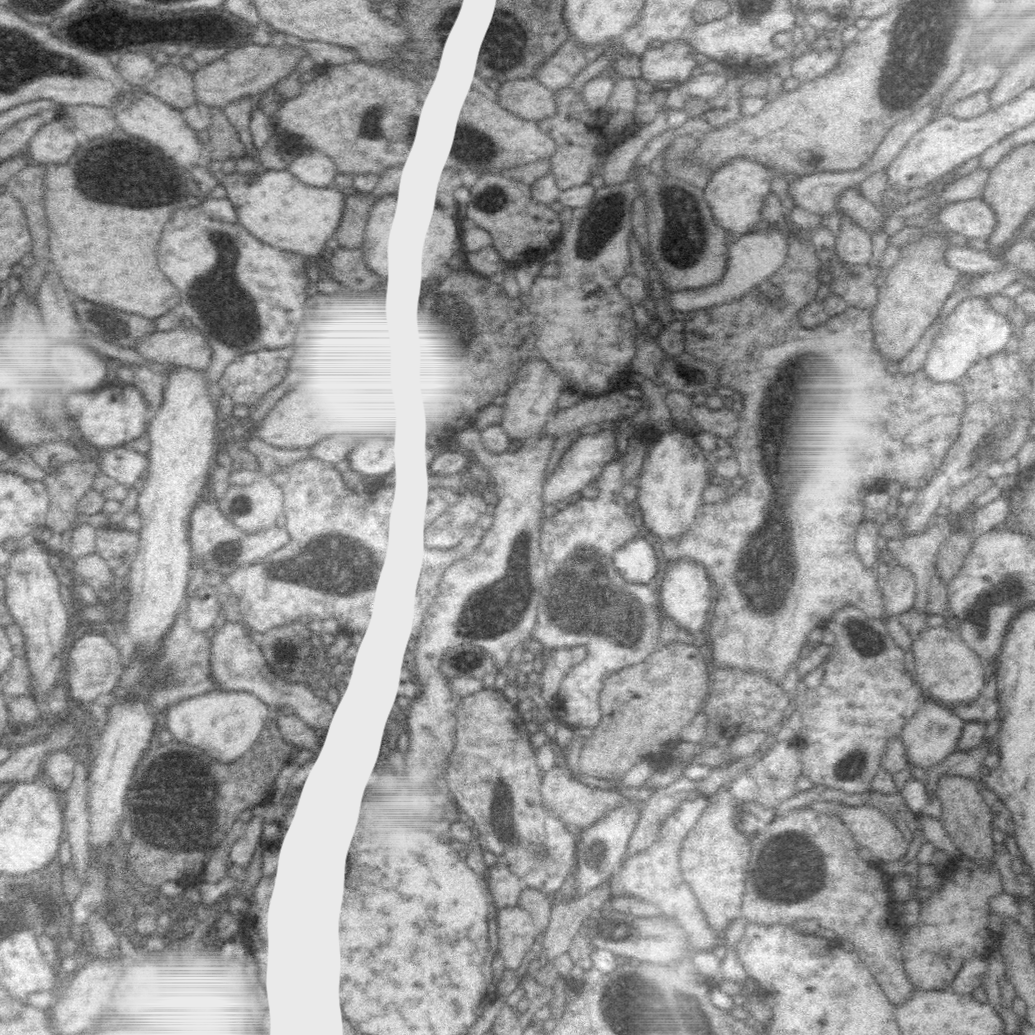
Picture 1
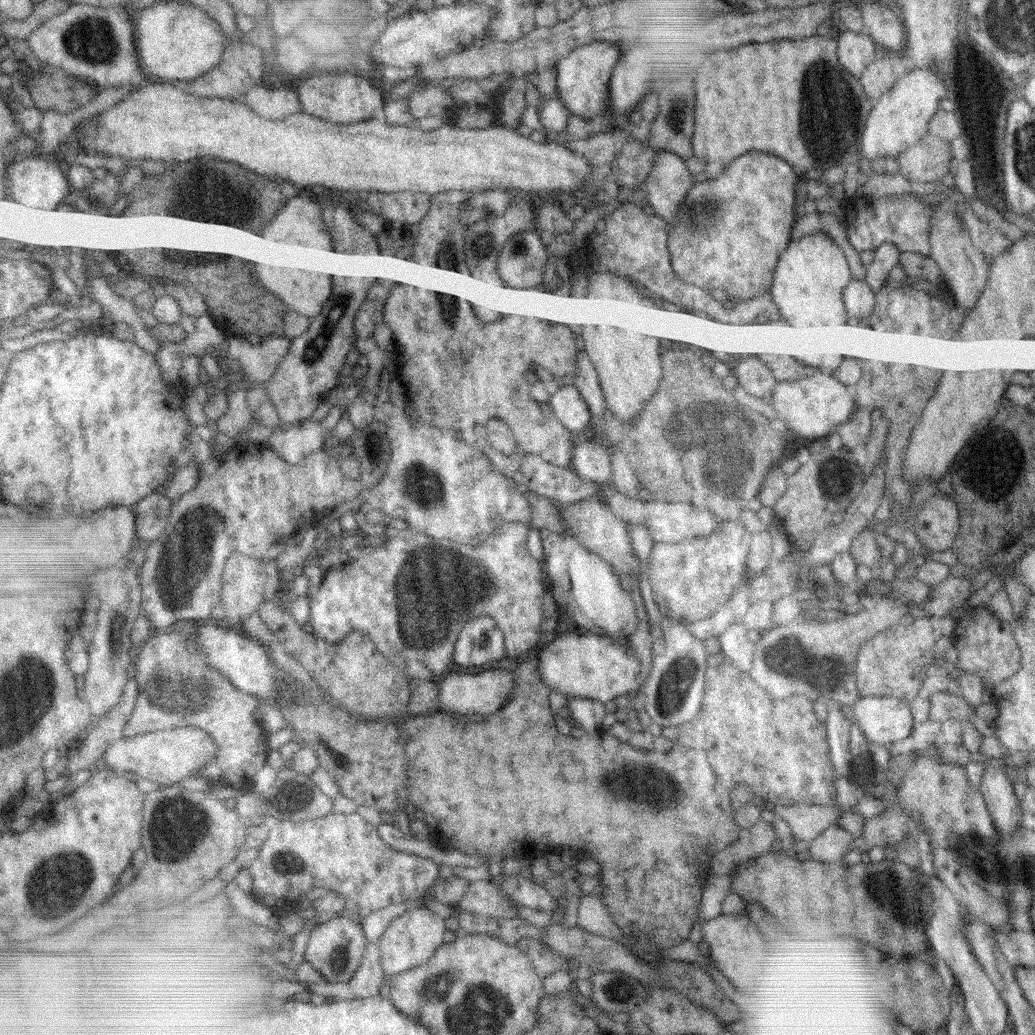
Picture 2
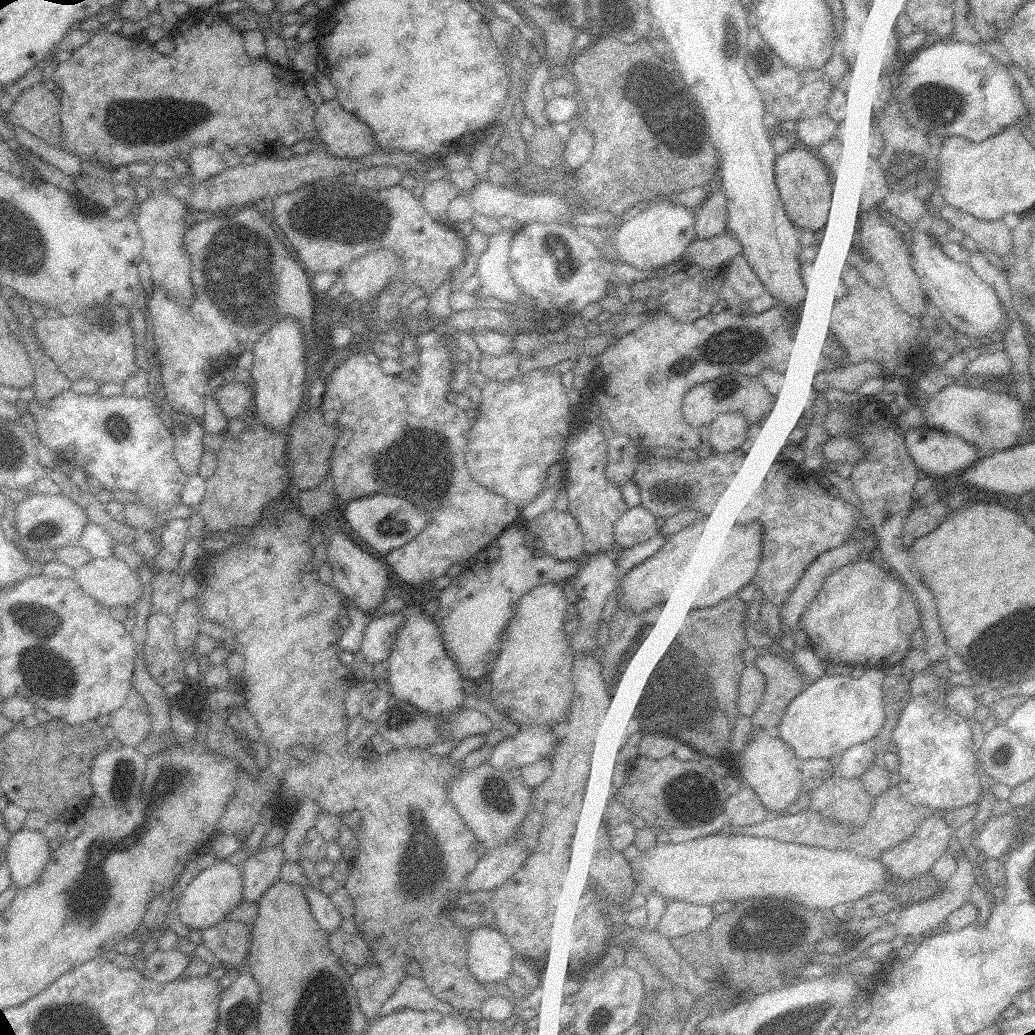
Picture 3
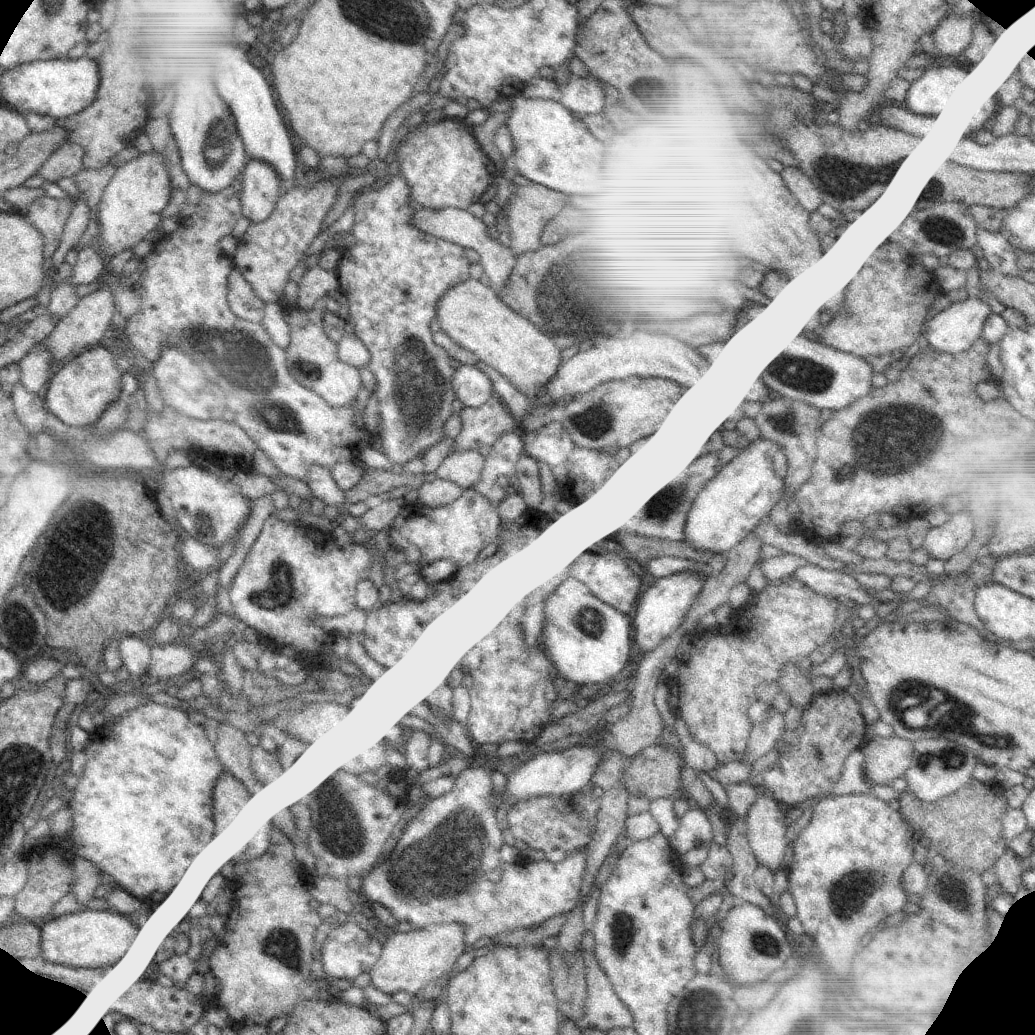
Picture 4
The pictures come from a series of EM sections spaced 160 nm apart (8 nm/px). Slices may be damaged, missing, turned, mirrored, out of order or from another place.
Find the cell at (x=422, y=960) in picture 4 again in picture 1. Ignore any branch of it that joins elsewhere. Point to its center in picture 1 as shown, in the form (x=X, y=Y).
(x=714, y=858)

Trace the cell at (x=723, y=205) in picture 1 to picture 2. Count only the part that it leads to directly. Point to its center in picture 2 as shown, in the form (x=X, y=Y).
(x=886, y=721)

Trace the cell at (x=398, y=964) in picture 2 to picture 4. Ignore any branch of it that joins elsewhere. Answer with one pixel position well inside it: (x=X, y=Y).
(x=765, y=824)

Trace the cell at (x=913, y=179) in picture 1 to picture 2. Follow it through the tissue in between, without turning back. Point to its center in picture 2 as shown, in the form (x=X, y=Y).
(x=989, y=1016)

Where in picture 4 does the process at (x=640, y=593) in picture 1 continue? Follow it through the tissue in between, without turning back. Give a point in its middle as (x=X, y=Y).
(x=511, y=700)

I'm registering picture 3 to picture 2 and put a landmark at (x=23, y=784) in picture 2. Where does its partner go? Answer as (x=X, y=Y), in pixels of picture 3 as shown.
(x=79, y=159)

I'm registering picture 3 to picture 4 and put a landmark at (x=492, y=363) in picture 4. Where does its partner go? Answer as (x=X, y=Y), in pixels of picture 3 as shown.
(x=642, y=566)

